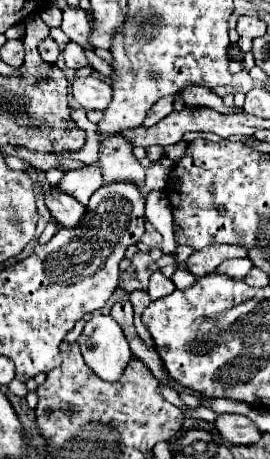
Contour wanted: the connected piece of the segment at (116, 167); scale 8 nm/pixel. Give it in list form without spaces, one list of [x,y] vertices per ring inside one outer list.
[[[110,135],[100,143],[98,163],[106,183],[136,181],[138,185],[146,177],[146,169],[134,155],[134,145],[124,135]]]

